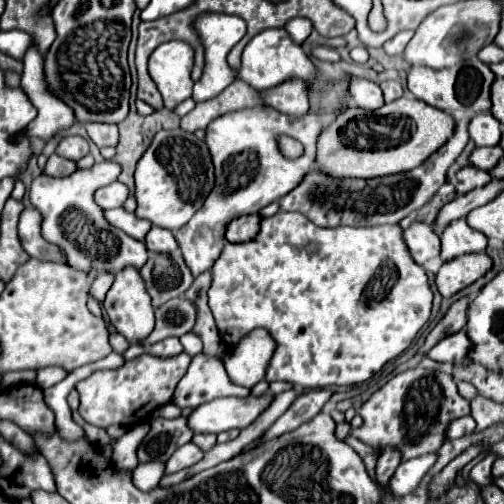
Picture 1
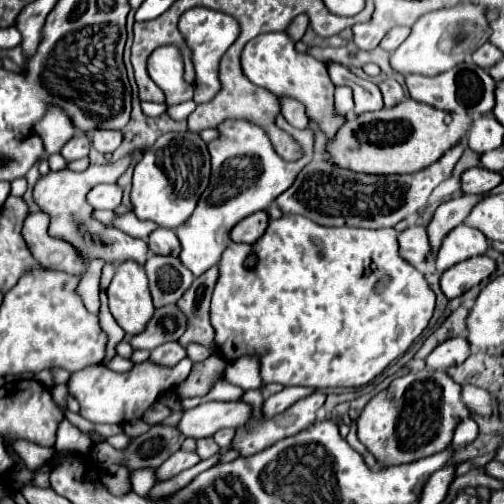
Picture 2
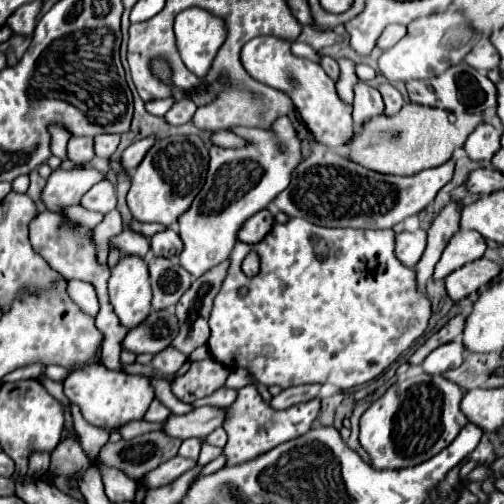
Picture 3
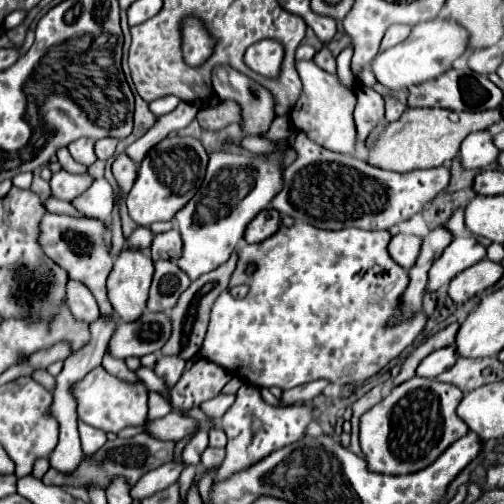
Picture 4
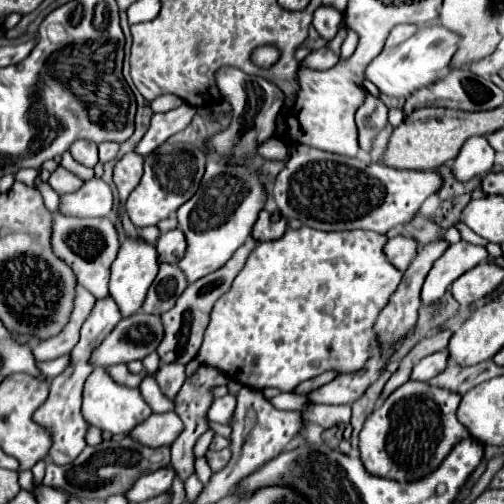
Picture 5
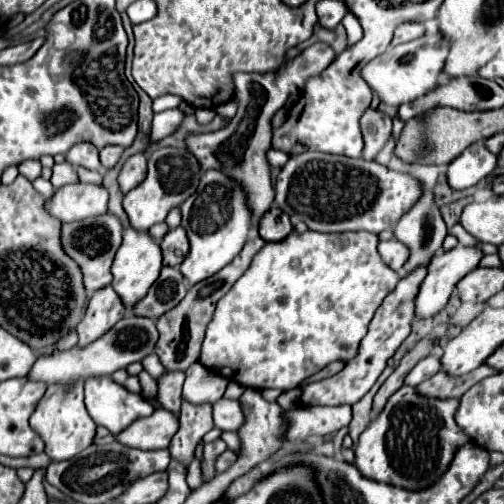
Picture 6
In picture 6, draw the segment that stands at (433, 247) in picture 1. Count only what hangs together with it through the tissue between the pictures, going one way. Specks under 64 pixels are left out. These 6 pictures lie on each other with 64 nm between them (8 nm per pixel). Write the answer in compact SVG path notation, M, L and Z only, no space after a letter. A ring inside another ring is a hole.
M398 240L380 242L380 244L378 244L378 252L380 252L382 260L388 262L394 272L398 272L398 270L404 266L406 258L408 258L408 248L406 248L404 244L400 244Z

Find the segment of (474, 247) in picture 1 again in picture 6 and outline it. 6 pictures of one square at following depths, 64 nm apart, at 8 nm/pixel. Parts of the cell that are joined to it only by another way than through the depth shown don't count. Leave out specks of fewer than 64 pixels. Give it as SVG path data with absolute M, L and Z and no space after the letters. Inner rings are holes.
M458 244L454 250L448 250L448 252L442 252L442 254L436 254L432 258L432 262L428 264L428 272L420 284L420 290L416 294L416 310L414 310L414 320L426 320L426 318L434 318L436 314L440 314L446 306L448 306L448 300L456 288L456 284L468 274L472 272L478 262L482 258L482 252L478 252L476 248L468 248L468 246L462 246Z

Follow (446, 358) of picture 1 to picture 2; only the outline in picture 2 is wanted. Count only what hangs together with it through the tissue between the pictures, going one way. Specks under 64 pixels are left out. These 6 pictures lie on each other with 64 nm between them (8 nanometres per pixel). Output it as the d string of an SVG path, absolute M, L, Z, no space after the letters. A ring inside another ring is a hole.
M464 336L460 338L450 338L446 342L442 342L440 346L436 346L430 356L426 358L426 366L432 370L438 368L450 368L456 364L462 364L470 354L470 346L466 342Z

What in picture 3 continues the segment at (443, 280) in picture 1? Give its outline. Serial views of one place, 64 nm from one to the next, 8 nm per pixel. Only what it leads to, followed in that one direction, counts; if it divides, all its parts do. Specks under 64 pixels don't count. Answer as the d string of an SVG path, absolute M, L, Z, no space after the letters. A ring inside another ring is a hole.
M490 258L474 260L446 278L446 292L454 302L478 292L482 286L488 286L500 274L500 266Z

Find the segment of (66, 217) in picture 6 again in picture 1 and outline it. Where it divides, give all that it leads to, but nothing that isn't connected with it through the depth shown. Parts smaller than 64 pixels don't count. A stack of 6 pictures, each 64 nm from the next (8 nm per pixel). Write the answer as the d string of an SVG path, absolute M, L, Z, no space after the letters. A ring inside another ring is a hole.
M112 182L110 186L104 186L104 188L96 190L96 196L94 196L96 204L98 204L102 210L120 208L126 198L128 198L128 188L126 188L122 182Z

